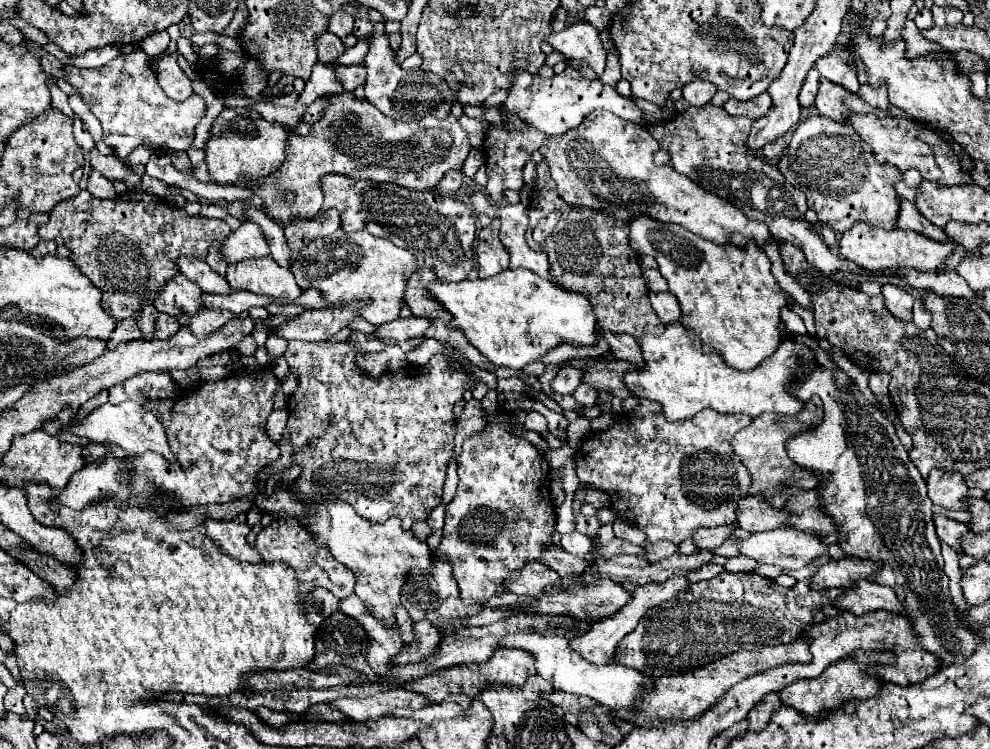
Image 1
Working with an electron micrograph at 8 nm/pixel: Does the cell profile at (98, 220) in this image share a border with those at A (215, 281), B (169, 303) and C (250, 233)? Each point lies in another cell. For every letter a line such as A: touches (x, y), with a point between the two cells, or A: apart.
A: touches (187, 256)
B: touches (163, 287)
C: touches (225, 239)

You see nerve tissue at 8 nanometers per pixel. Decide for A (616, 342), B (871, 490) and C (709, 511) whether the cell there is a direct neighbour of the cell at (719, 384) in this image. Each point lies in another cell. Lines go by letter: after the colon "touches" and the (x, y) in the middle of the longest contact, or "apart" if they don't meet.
A: touches (640, 353)
B: touches (798, 383)
C: touches (695, 415)

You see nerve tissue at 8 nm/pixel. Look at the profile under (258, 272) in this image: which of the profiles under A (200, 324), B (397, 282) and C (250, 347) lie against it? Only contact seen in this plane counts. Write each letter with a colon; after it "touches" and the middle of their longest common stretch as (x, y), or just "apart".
A: apart
B: touches (295, 279)
C: apart

